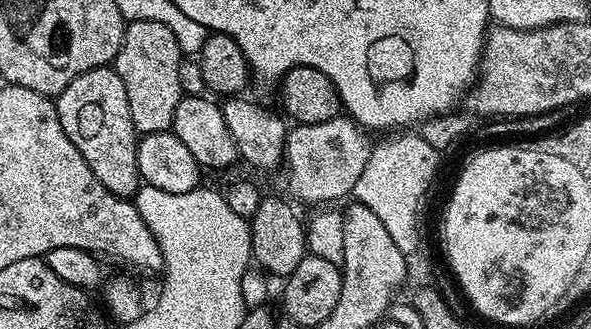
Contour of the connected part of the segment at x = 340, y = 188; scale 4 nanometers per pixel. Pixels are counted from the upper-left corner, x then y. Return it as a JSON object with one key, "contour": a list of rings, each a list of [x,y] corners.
{"contour":[[[350,117],[321,121],[321,125],[301,123],[292,126],[287,132],[282,162],[282,166],[287,167],[290,198],[300,199],[303,203],[319,203],[315,205],[331,205],[334,199],[346,200],[354,192],[355,182],[371,156],[373,143],[366,137],[359,124]]]}

